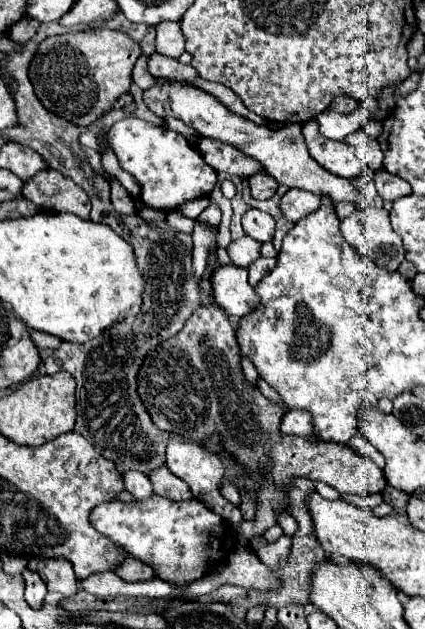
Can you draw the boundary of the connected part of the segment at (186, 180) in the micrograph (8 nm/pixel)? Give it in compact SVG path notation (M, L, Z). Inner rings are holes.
M124 118L110 128L110 144L118 156L120 168L132 174L140 186L140 200L142 204L172 212L178 206L208 196L218 178L214 168L210 168L198 150L178 132L154 126L140 118Z

